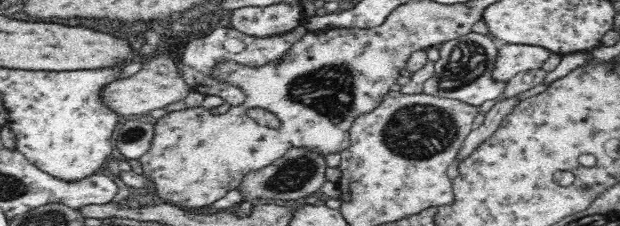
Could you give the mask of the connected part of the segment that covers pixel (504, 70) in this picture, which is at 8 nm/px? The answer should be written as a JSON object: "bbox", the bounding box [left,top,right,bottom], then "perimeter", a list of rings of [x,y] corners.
{"bbox":[492,44,550,82],"perimeter":[[[506,44],[498,51],[492,80],[494,82],[508,82],[517,73],[540,69],[542,64],[550,57],[550,50],[538,46],[521,44]]]}

